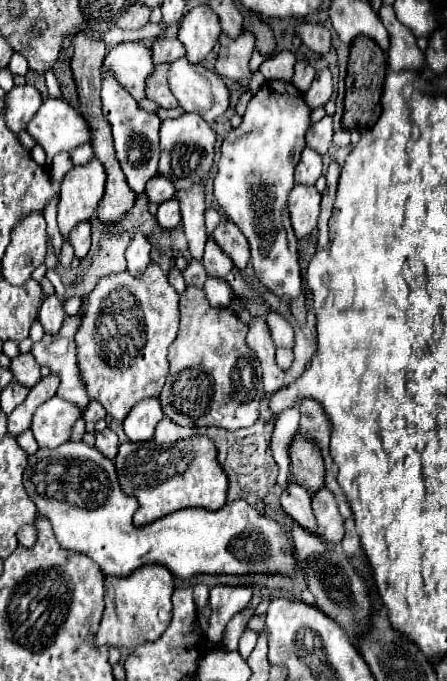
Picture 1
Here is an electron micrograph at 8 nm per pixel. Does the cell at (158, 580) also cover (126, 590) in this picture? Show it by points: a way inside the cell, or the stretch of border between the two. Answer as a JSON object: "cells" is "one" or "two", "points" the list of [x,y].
{"cells":"one","points":[[153,587]]}

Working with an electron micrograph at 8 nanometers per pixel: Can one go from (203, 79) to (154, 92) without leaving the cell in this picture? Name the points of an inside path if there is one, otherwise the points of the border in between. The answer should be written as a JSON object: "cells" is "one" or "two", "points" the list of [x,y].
{"cells":"two","points":[[169,64],[169,71],[167,72],[167,82],[169,82],[170,89],[172,90],[174,97],[178,100],[179,105]]}

